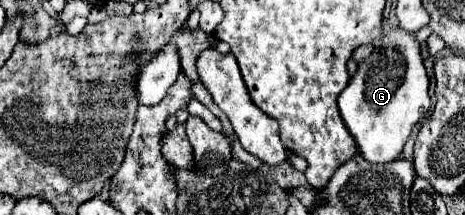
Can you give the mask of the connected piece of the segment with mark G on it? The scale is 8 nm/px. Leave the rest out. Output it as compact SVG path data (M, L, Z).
M401 28L385 32L369 60L359 64L357 74L339 94L341 118L367 162L387 164L401 158L415 124L429 112L429 78L419 48L421 44Z

